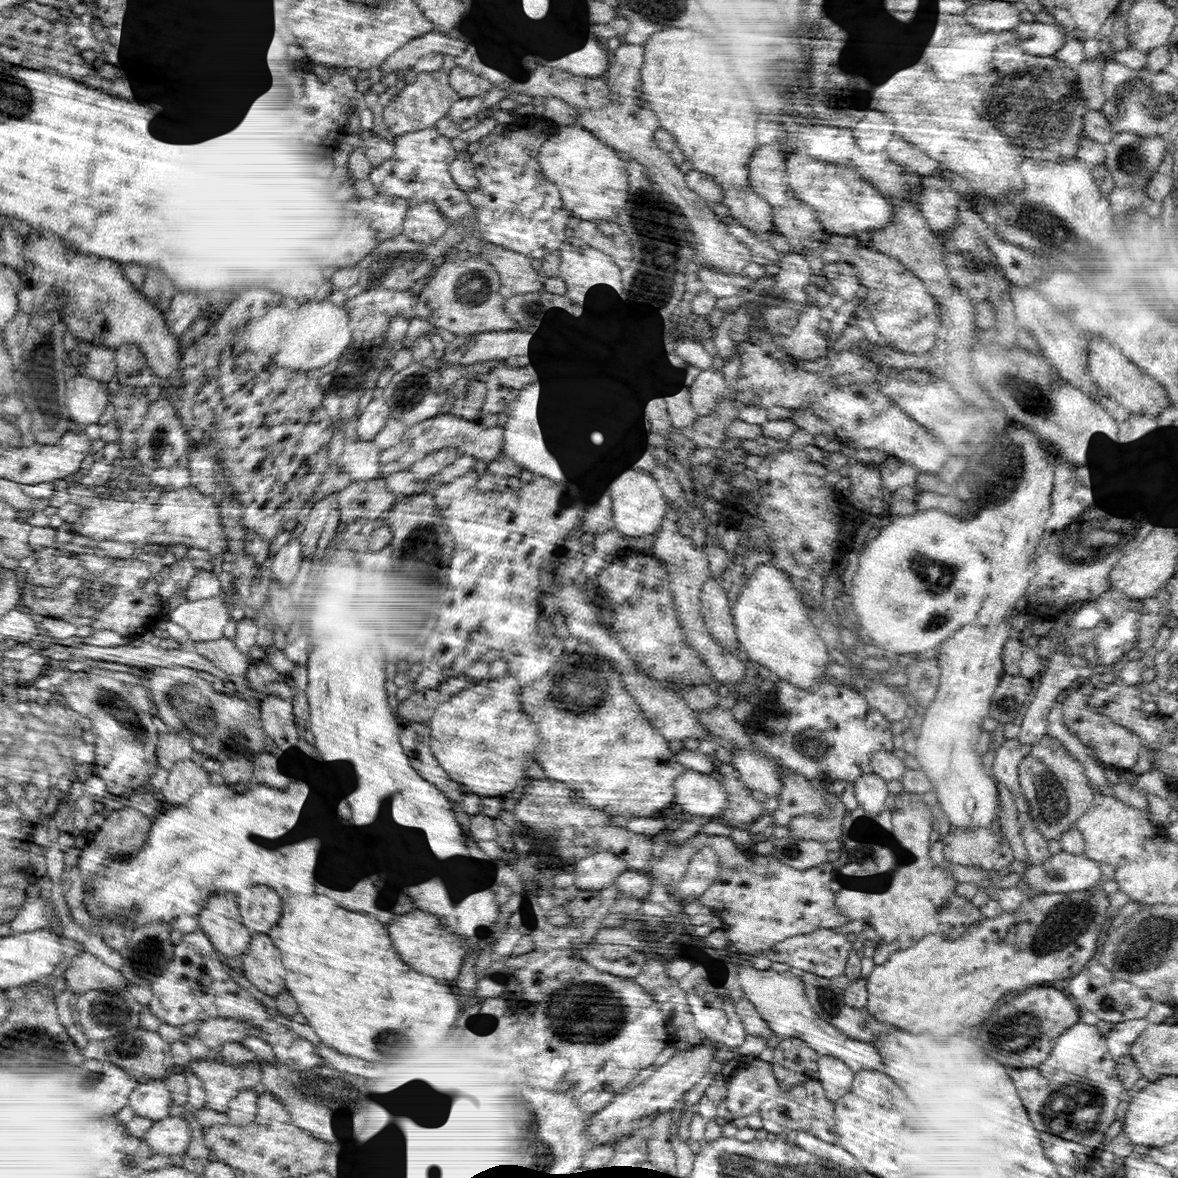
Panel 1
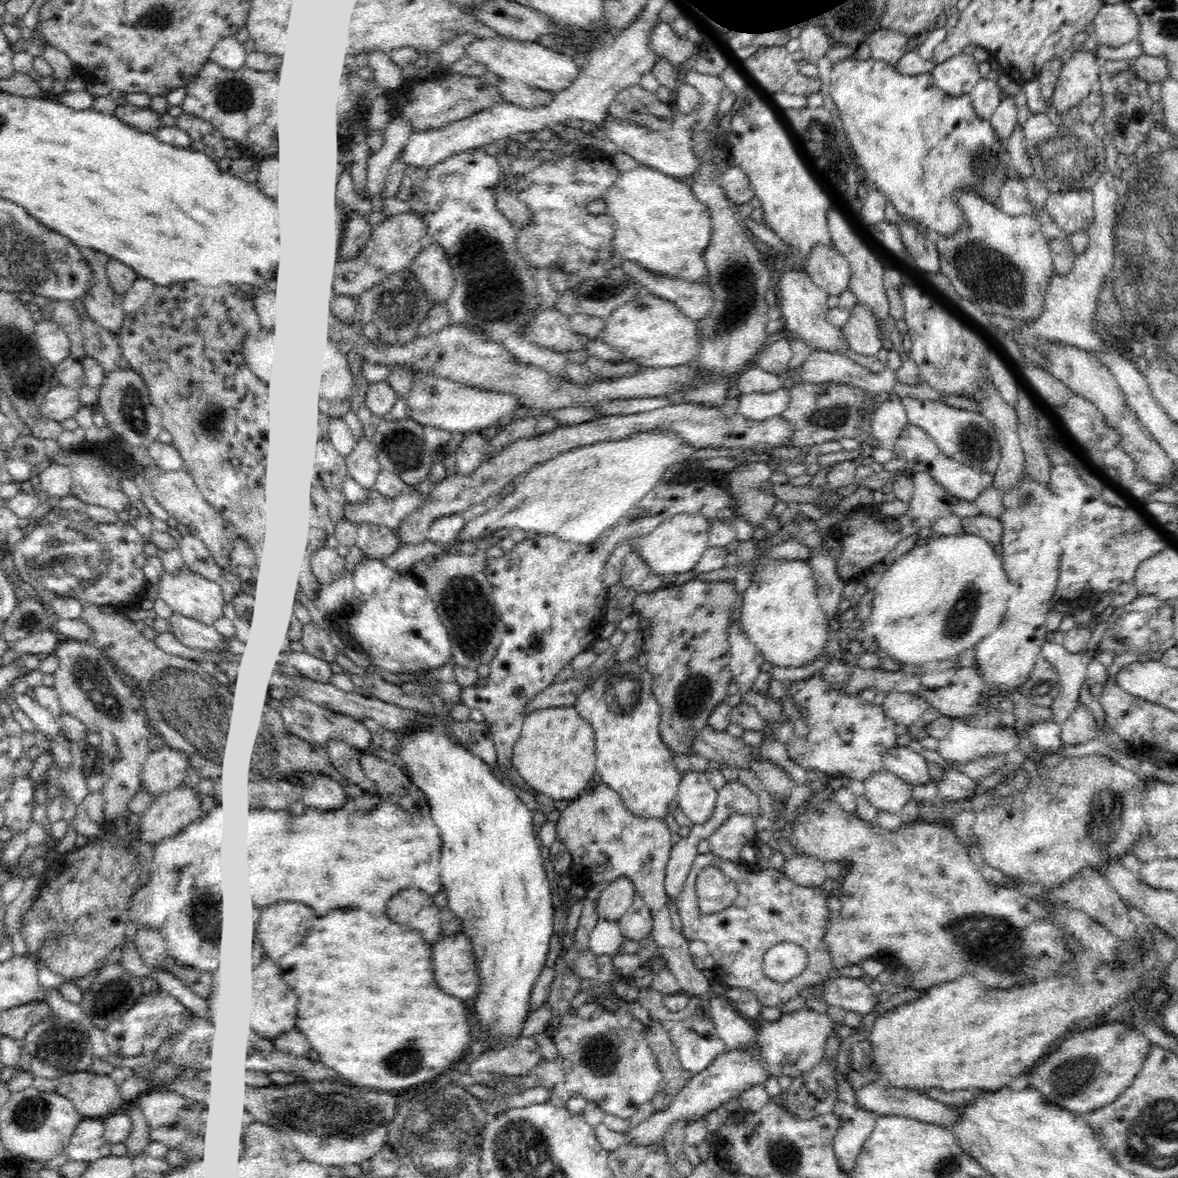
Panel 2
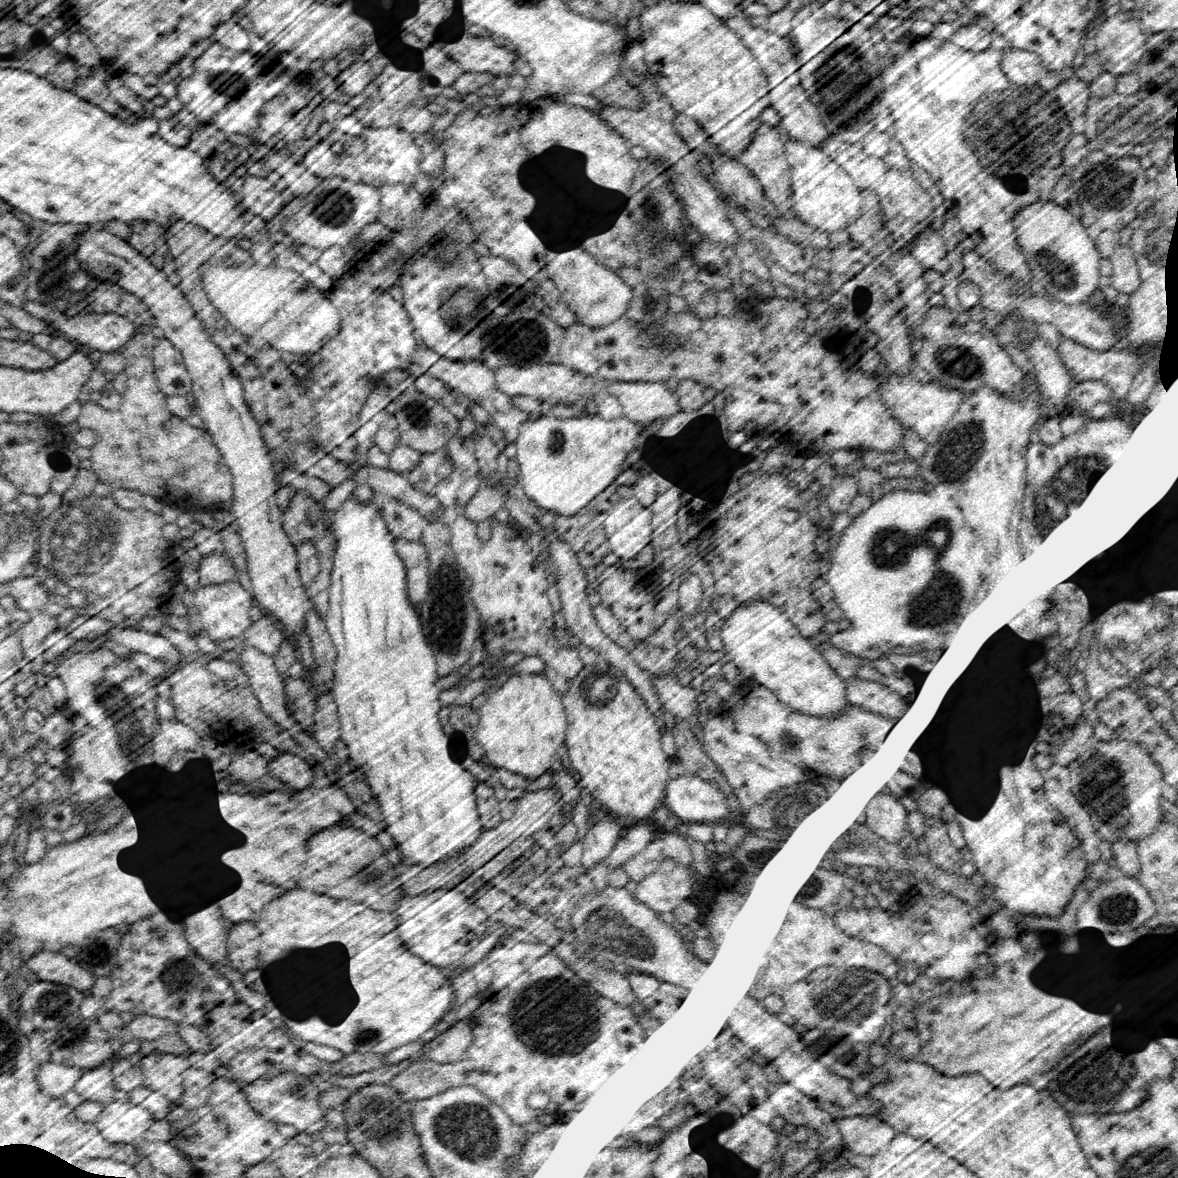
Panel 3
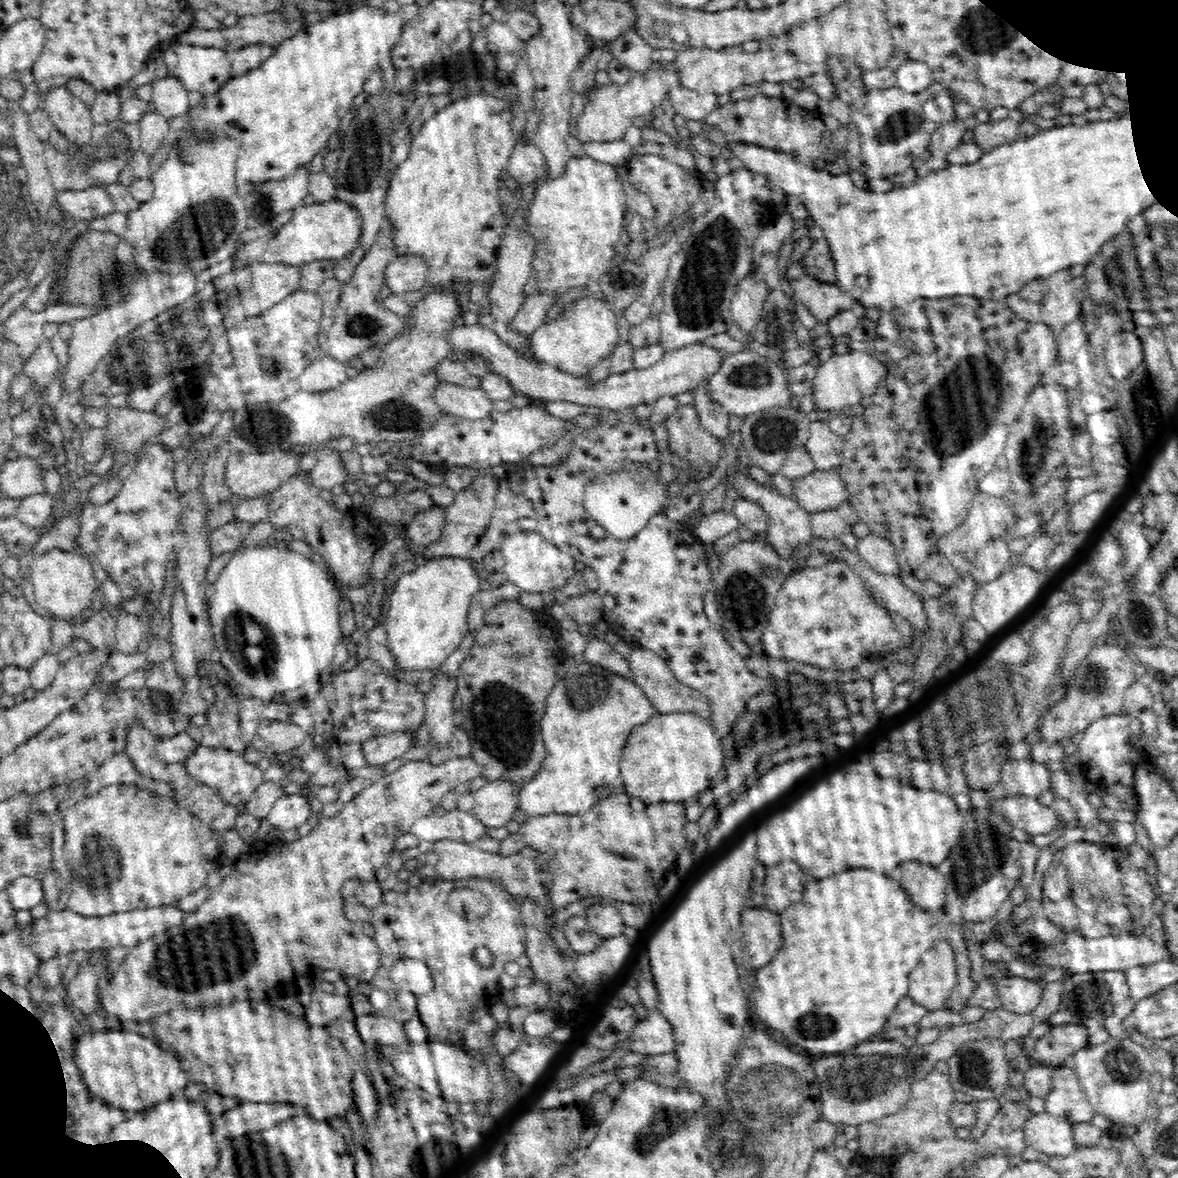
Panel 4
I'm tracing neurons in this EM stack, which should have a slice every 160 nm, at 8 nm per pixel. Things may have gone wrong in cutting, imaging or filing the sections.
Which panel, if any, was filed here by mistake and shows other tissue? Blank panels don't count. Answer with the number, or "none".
none

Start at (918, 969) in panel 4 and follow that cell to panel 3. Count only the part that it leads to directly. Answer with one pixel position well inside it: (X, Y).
(243, 943)

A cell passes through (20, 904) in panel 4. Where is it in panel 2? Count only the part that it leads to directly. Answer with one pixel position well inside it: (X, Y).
(1161, 873)

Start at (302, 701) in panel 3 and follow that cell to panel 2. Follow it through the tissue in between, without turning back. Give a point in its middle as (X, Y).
(343, 756)

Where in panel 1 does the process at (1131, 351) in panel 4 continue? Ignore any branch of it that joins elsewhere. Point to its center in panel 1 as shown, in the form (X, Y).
(85, 402)

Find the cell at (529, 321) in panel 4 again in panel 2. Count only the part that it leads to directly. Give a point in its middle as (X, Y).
(691, 297)

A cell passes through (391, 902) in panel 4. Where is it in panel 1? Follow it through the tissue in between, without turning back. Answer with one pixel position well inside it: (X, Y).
(761, 901)

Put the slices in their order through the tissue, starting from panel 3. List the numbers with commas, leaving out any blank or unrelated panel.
3, 1, 2, 4

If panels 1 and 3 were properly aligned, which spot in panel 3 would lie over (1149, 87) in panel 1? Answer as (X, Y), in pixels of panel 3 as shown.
(1119, 116)

